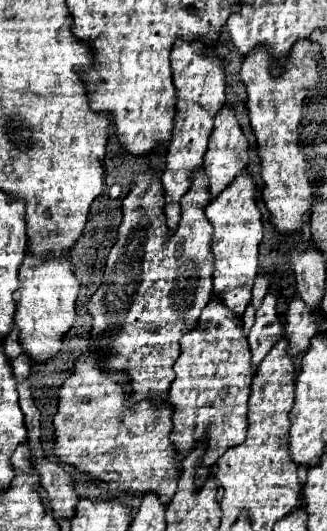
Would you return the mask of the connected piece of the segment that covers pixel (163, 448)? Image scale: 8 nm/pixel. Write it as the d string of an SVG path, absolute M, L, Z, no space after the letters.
M94 352L76 360L74 374L60 388L58 400L58 412L54 416L54 454L60 462L88 474L112 496L156 494L164 506L172 500L178 484L178 468L174 446L168 440L174 412L170 404L154 408L150 400L142 400L130 406L126 374L100 370L100 360Z

